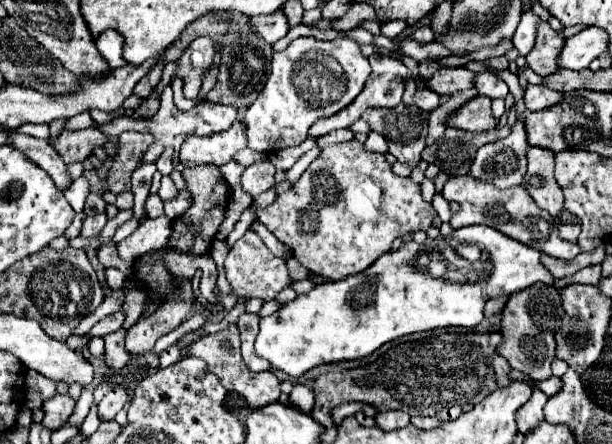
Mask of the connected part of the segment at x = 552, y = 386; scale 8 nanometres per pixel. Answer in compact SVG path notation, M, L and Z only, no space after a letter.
M550 376L548 380L536 384L536 388L542 390L546 396L554 396L554 394L560 390L560 386L562 386L562 382L560 382L560 378L556 378L556 376Z

